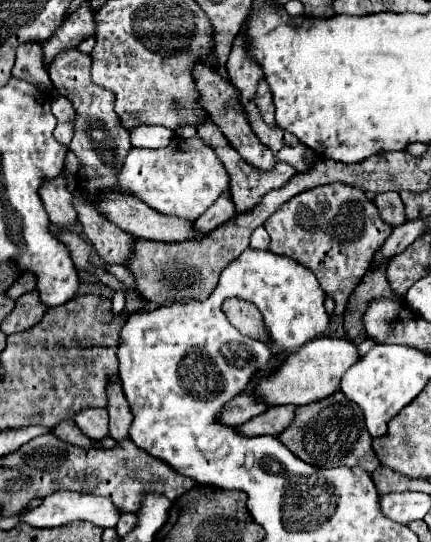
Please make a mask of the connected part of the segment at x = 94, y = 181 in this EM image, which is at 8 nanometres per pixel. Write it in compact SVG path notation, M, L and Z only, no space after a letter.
M73 46L73 50L61 50L53 60L53 66L49 66L49 76L57 92L69 98L75 108L75 136L69 148L83 162L83 170L77 174L79 188L89 192L109 188L121 190L115 182L115 174L131 148L129 132L121 126L121 120L113 110L115 96L91 80L91 56L81 52L77 46Z

